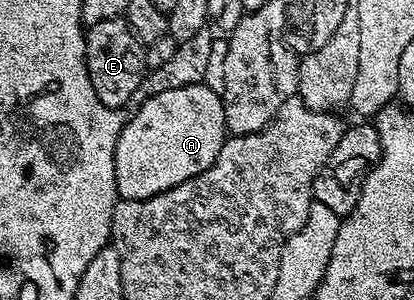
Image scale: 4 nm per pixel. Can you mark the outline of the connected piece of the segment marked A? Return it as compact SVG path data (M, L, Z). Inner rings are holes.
M198 84L167 89L150 97L133 113L118 137L114 153L116 194L122 199L149 199L198 177L218 157L226 138L221 92Z

